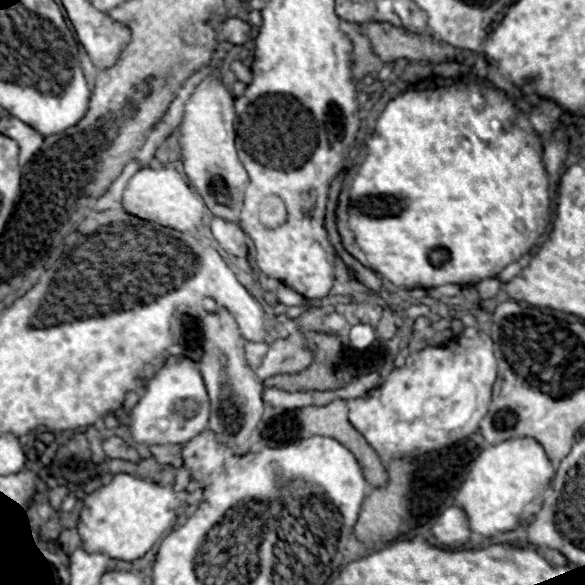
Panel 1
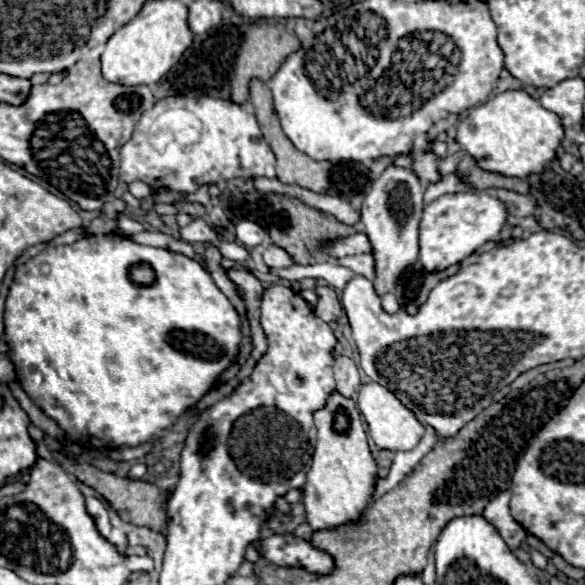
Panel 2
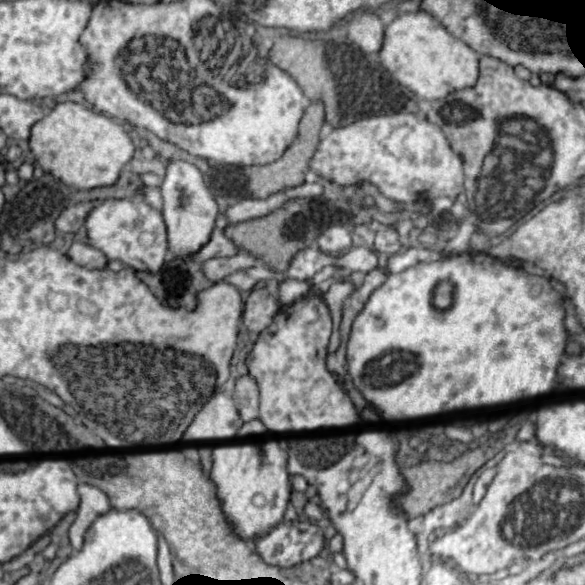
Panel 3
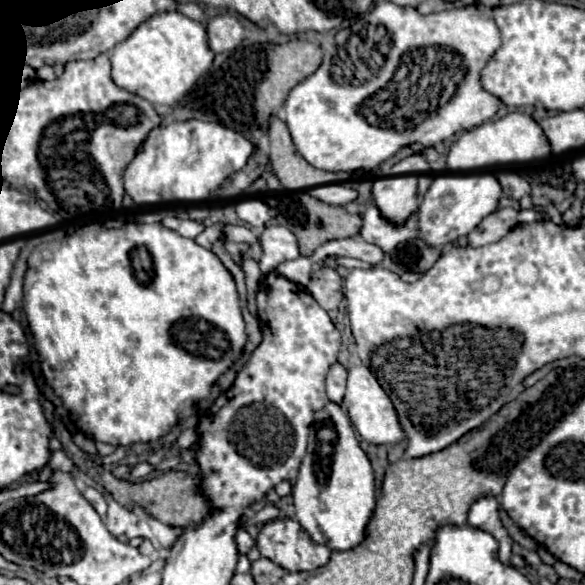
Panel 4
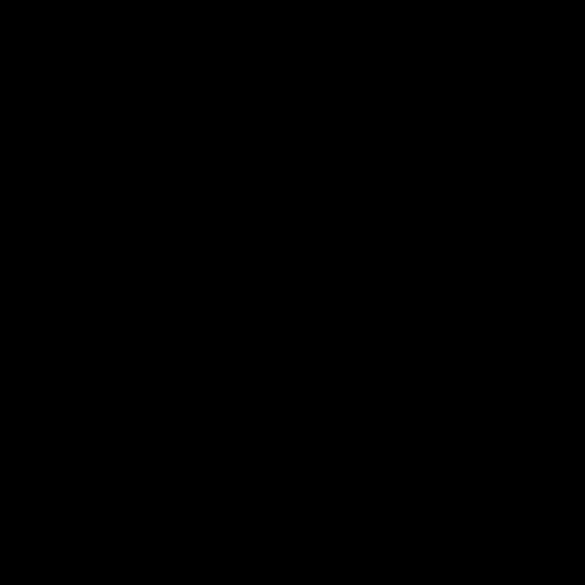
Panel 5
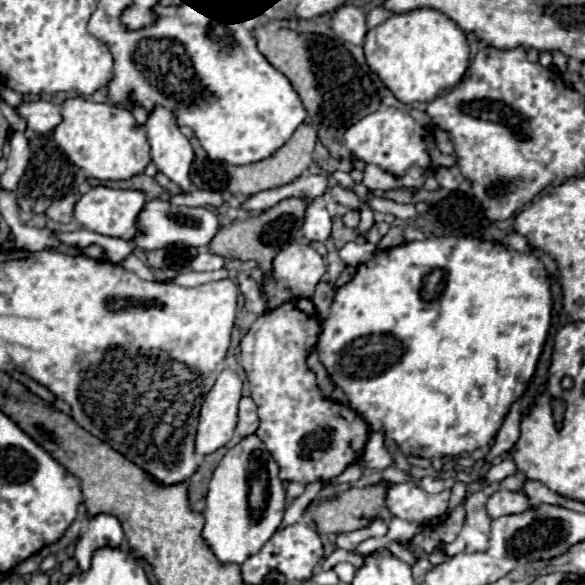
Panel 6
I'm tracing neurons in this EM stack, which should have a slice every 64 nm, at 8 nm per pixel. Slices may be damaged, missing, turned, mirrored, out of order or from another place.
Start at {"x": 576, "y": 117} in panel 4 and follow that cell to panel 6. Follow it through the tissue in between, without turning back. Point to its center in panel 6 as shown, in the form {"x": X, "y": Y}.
{"x": 41, "y": 117}

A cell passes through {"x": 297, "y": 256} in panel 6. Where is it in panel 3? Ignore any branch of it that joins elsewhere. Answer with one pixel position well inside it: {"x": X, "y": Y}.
{"x": 301, "y": 267}

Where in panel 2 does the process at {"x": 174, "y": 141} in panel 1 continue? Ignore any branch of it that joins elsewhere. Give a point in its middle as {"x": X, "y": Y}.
{"x": 383, "y": 458}

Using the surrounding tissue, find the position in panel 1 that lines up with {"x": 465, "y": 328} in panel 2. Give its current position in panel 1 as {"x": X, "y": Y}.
{"x": 117, "y": 312}

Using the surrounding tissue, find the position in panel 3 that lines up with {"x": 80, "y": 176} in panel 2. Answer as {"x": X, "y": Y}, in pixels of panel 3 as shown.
{"x": 502, "y": 194}

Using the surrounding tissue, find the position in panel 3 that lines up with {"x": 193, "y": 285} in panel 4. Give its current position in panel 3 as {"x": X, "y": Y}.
{"x": 390, "y": 317}

